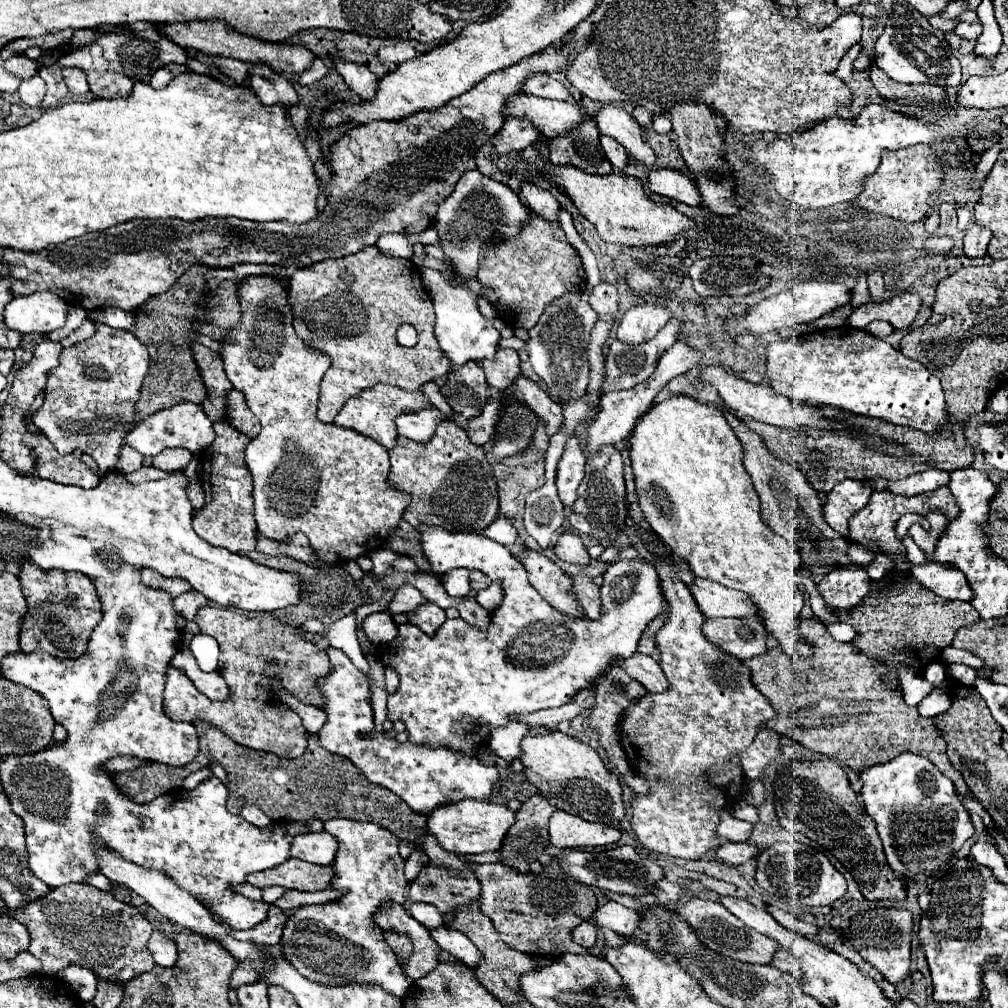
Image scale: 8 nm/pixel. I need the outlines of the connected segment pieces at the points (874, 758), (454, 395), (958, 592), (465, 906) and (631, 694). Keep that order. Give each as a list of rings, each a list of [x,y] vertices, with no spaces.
[[[816,618],[802,620],[800,628],[802,628],[804,638],[808,638],[808,642],[812,644],[812,650],[814,650],[812,658],[792,660],[786,652],[782,652],[776,640],[768,636],[766,640],[768,650],[756,658],[742,662],[752,672],[752,684],[756,684],[756,688],[768,698],[772,708],[776,708],[776,720],[768,722],[770,730],[782,736],[788,736],[800,742],[802,746],[806,746],[808,750],[824,754],[826,758],[836,760],[840,766],[848,766],[856,772],[862,772],[864,768],[870,768],[872,764],[884,764],[888,760],[894,760],[896,754],[900,752],[912,752],[912,754],[928,758],[944,776],[948,776],[954,782],[956,792],[960,796],[970,796],[970,790],[962,774],[954,770],[954,766],[950,764],[946,756],[946,742],[934,728],[934,718],[922,718],[916,712],[916,708],[906,706],[900,690],[890,690],[884,686],[882,676],[888,672],[884,664],[858,652],[852,644],[836,642],[826,632],[826,626]]]
[[[478,362],[464,364],[458,372],[448,374],[442,380],[440,390],[450,408],[466,420],[480,414],[484,404],[490,400],[490,386]]]
[[[922,564],[912,566],[912,576],[940,598],[972,602],[972,590],[960,570],[950,570],[942,564]]]
[[[432,834],[424,836],[420,840],[422,840],[422,850],[424,850],[424,854],[428,854],[430,862],[420,870],[420,874],[410,884],[410,900],[434,904],[442,914],[452,914],[454,920],[446,926],[468,936],[474,942],[474,946],[480,950],[480,954],[484,956],[484,962],[474,968],[478,982],[492,996],[496,996],[496,1000],[504,1002],[506,1006],[516,1006],[516,1004],[524,1002],[524,996],[520,996],[520,976],[524,976],[524,972],[536,970],[540,966],[534,962],[534,958],[530,954],[516,952],[510,946],[506,946],[500,940],[496,928],[492,926],[492,920],[488,920],[484,916],[484,912],[470,908],[470,904],[476,902],[476,898],[480,898],[480,882],[476,880],[474,864],[468,860],[468,856],[446,852],[444,848],[440,848],[438,840],[434,840]]]
[[[614,666],[606,676],[602,676],[598,682],[596,682],[596,706],[588,718],[588,724],[594,728],[594,732],[598,734],[600,738],[600,744],[604,746],[604,750],[608,752],[608,760],[610,764],[620,772],[620,774],[630,774],[632,772],[632,766],[622,750],[622,744],[620,744],[620,716],[624,716],[624,708],[632,702],[632,700],[638,700],[640,696],[646,696],[646,688],[634,680],[632,676],[628,676],[624,672],[624,668],[620,666]]]

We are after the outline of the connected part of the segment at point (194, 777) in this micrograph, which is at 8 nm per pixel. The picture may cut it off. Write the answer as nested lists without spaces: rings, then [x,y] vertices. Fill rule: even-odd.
[[[202,768],[202,770],[194,772],[194,774],[190,774],[190,776],[184,780],[182,788],[184,788],[184,790],[194,790],[194,788],[196,788],[204,778],[208,778],[208,776],[212,776],[212,772],[210,772],[208,768]]]

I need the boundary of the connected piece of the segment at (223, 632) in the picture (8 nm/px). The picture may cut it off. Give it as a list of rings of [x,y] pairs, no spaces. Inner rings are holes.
[[[206,606],[198,612],[196,624],[200,626],[202,634],[210,634],[220,646],[218,672],[228,682],[230,696],[222,702],[208,700],[204,694],[198,692],[198,688],[188,680],[188,676],[184,676],[178,668],[170,666],[164,690],[164,712],[168,716],[182,716],[180,720],[186,722],[210,722],[236,744],[254,750],[272,752],[284,758],[302,756],[306,750],[308,732],[304,730],[300,716],[292,712],[292,708],[276,694],[276,686],[284,688],[302,704],[318,706],[318,702],[324,702],[318,680],[332,672],[332,664],[326,652],[322,652],[316,644],[302,640],[300,628],[284,626],[270,614],[248,616],[228,608]],[[268,662],[278,664],[280,672],[266,676],[264,664]]]

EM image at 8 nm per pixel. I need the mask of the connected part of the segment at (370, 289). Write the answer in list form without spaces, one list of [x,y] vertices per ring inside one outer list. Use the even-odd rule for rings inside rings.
[[[364,246],[352,256],[298,268],[290,278],[288,300],[294,312],[296,334],[332,358],[332,366],[320,386],[318,418],[322,422],[334,422],[348,398],[376,384],[390,384],[414,392],[424,382],[448,374],[450,364],[440,354],[434,338],[432,300],[422,286],[420,268],[412,260],[388,258],[376,246]],[[336,324],[352,324],[354,334],[342,336]],[[400,324],[416,328],[418,344],[414,348],[398,344],[396,330]]]

